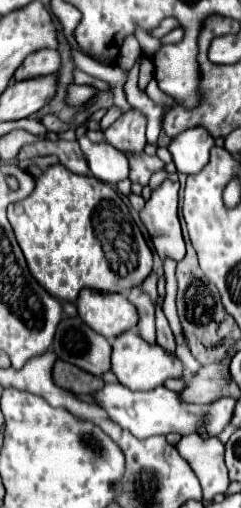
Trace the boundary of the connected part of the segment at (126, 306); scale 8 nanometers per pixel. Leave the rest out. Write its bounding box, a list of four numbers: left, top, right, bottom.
[75,289,137,341]

